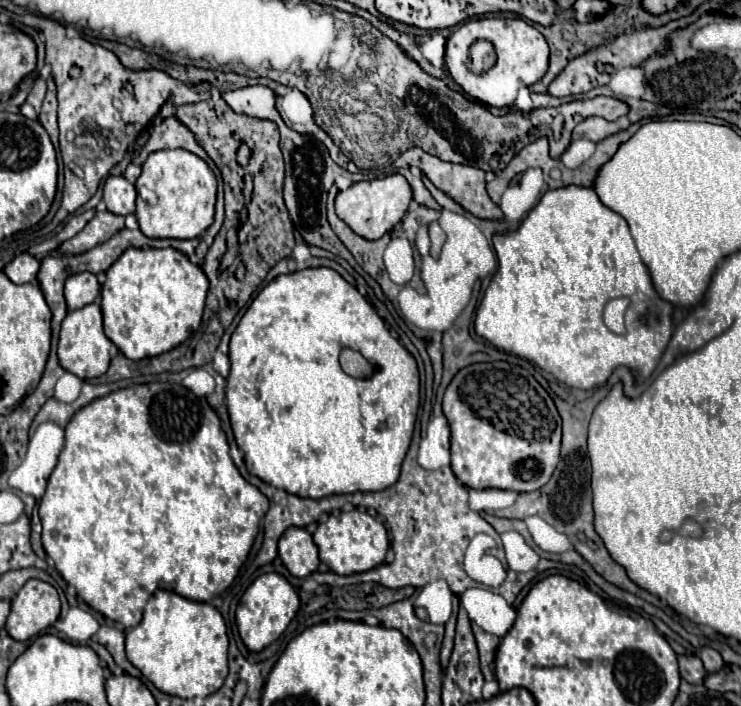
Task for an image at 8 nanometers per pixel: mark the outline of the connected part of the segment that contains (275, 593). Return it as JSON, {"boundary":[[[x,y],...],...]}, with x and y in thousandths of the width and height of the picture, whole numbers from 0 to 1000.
{"boundary":[[[375,812],[351,814],[329,837],[329,843],[324,848],[324,860],[318,863],[318,885],[321,885],[321,897],[329,908],[329,914],[337,922],[354,922],[356,916],[370,911],[386,894],[391,880],[397,877],[402,860],[405,860],[402,840],[381,814],[375,814]]]}

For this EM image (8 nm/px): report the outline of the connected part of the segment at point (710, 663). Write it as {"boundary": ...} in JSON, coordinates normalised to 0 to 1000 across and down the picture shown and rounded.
{"boundary":[[[950,916],[950,919],[945,922],[945,931],[947,931],[950,945],[953,945],[955,953],[966,953],[966,950],[972,950],[972,948],[977,945],[977,936],[974,936],[972,925],[964,922],[964,919],[958,919],[958,916]]]}

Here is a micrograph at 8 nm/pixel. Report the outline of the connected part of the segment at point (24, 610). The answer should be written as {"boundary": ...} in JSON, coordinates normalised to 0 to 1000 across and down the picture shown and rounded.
{"boundary":[[[40,820],[16,848],[8,894],[22,908],[35,908],[67,888],[81,871],[78,837],[54,820]]]}

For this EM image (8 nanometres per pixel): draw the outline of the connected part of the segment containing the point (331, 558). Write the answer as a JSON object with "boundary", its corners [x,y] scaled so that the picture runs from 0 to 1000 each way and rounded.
{"boundary":[[[451,724],[445,727],[443,738],[432,741],[424,755],[424,769],[432,783],[432,795],[445,803],[445,809],[456,814],[478,814],[499,809],[518,797],[521,783],[526,778],[524,752],[518,741],[513,741],[507,732],[502,732],[494,724]]]}

